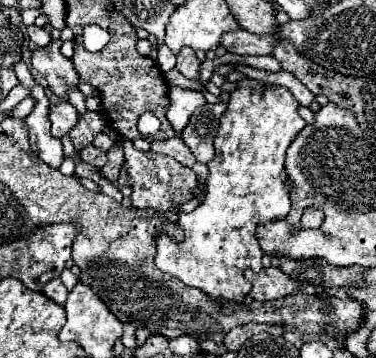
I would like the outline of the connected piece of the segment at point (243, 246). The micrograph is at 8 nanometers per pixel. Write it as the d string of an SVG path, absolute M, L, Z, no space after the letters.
M242 80L238 82L240 88L230 94L230 102L226 112L220 118L218 136L214 138L216 156L208 162L208 182L206 182L206 196L192 212L180 212L178 224L184 228L184 242L174 244L166 234L158 238L158 254L156 266L170 276L182 280L186 286L198 286L208 296L218 300L234 300L242 302L242 298L250 292L250 284L244 278L244 270L262 270L262 256L264 250L260 248L258 226L274 220L286 218L290 210L290 196L284 188L282 174L284 174L284 154L296 134L306 126L306 122L298 114L298 102L294 96L282 86L264 86L256 80Z

